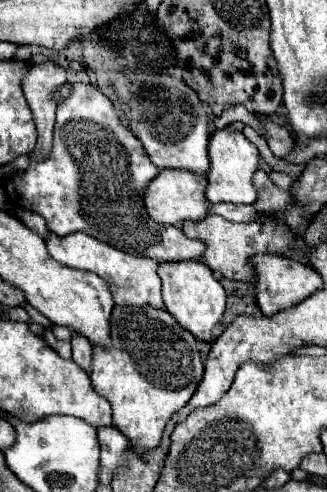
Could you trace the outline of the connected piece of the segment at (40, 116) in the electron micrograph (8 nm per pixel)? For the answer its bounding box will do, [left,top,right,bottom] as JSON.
[24,62,66,160]

